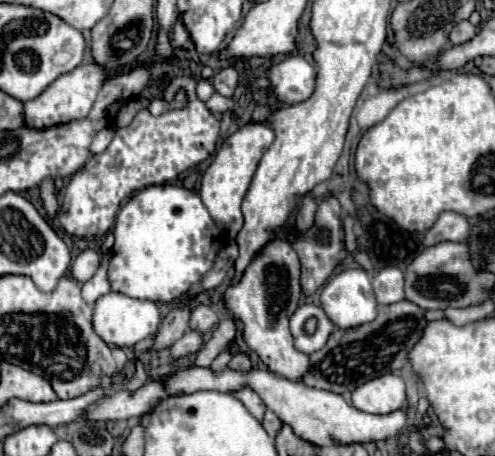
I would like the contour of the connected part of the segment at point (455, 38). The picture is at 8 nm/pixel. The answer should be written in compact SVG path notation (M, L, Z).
M464 20L462 24L456 24L456 26L452 28L452 32L450 32L450 44L452 44L452 46L464 44L464 42L472 40L472 38L476 36L476 32L478 32L478 28L472 26L468 20Z

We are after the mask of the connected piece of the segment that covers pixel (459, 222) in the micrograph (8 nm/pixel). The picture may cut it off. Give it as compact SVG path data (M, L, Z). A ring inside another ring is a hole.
M442 212L436 224L426 232L424 246L434 246L444 240L452 242L466 242L470 238L470 224L468 218L458 212Z

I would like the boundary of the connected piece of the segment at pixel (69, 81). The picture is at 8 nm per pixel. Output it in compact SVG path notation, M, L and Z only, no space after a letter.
M96 62L80 64L74 72L68 72L66 76L60 76L54 84L50 84L50 88L46 88L46 92L42 92L42 96L26 102L26 120L24 120L26 126L50 128L54 124L64 124L70 120L86 118L104 80L106 80L106 74L104 74L102 66L98 66Z

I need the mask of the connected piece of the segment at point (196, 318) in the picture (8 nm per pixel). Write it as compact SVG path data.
M196 306L192 310L192 316L190 316L190 328L196 330L198 334L206 334L210 332L214 326L218 324L218 316L216 312L210 308L210 306Z

